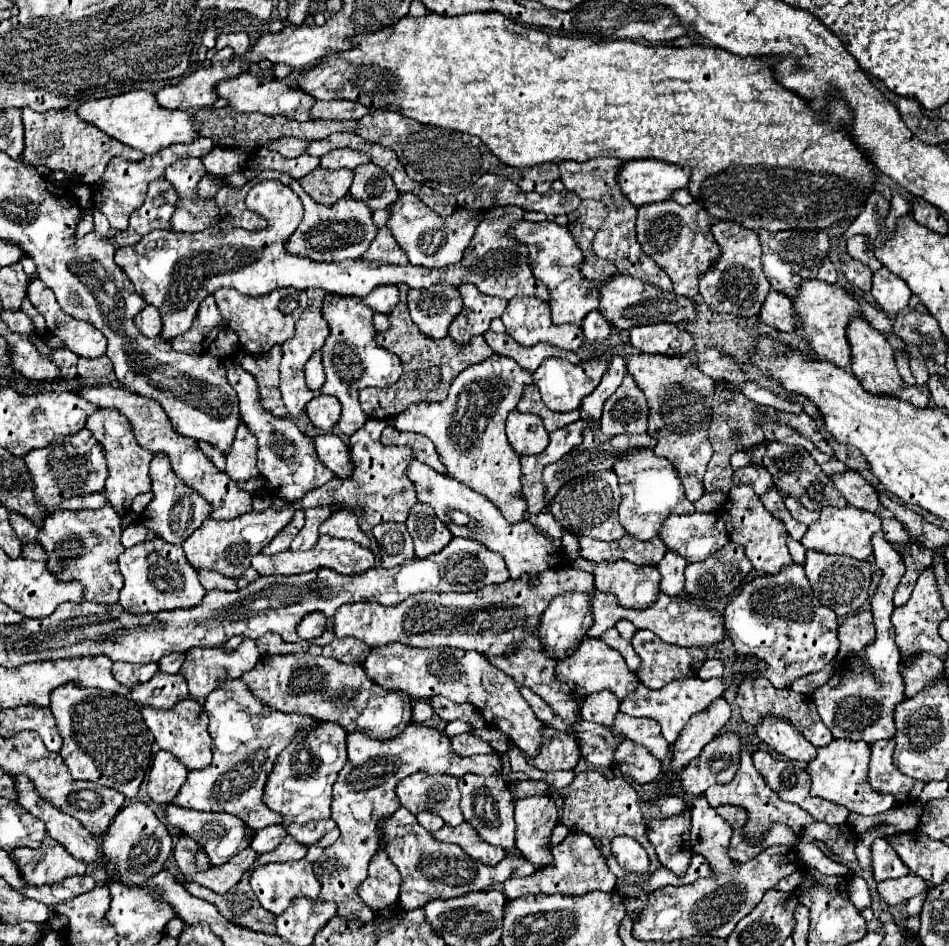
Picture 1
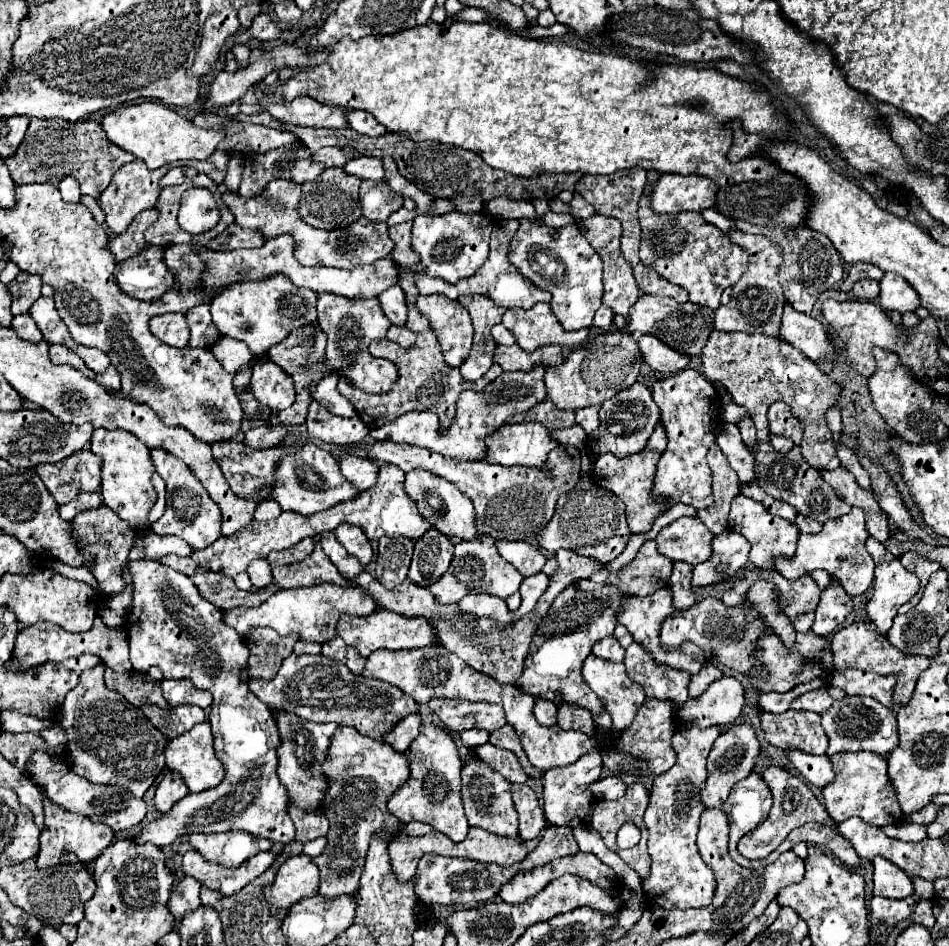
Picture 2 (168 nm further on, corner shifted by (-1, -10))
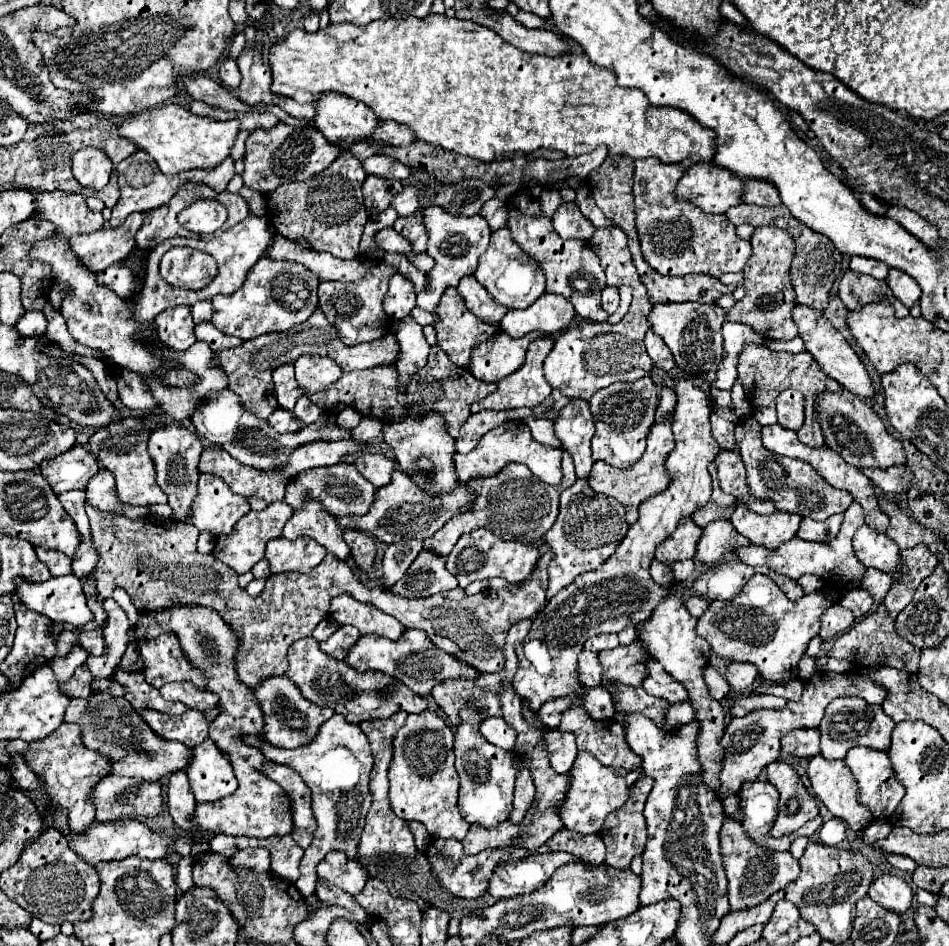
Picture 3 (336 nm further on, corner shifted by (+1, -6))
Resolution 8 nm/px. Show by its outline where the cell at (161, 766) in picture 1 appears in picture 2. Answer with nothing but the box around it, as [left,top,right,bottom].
[154,769,188,813]

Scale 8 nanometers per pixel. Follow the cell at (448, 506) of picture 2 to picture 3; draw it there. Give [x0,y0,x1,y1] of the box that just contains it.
[382,407,458,495]

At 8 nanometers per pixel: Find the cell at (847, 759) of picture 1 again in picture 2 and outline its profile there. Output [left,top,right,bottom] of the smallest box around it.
[822,751,904,827]

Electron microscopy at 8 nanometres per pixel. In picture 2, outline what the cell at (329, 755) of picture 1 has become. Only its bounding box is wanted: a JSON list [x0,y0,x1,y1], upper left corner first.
[274,713,338,811]

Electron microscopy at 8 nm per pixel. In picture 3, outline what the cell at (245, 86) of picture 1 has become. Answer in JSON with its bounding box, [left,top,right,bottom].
[314,93,380,149]

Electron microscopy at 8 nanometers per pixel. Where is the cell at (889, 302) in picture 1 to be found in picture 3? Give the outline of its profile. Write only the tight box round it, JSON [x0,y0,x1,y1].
[888,269,920,307]

